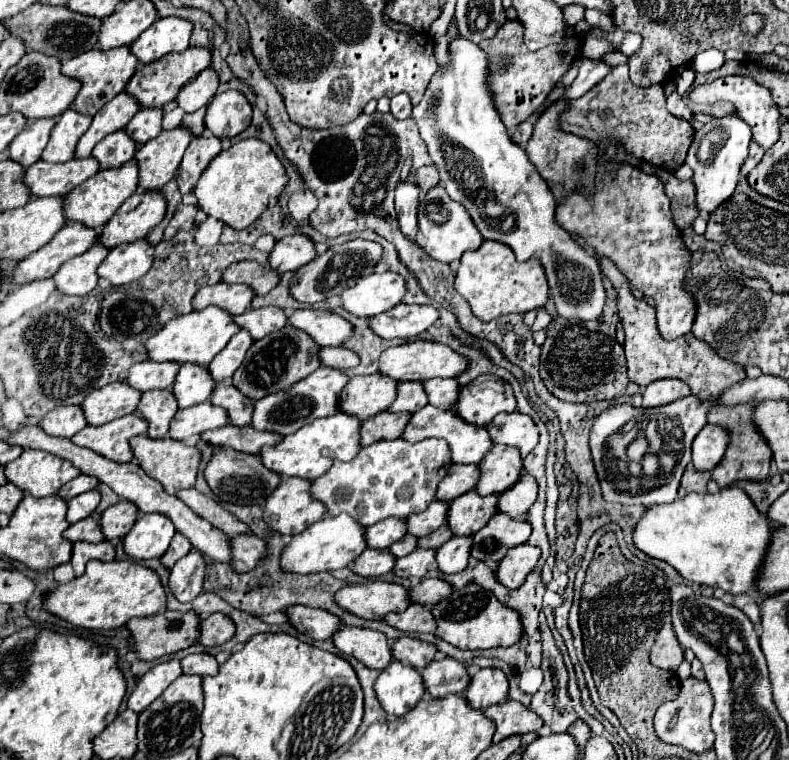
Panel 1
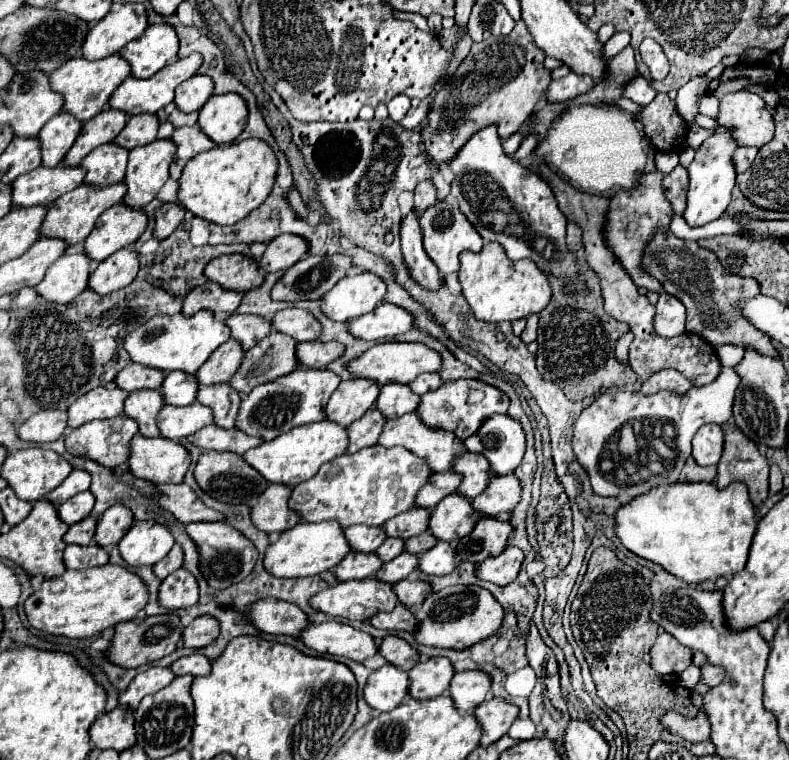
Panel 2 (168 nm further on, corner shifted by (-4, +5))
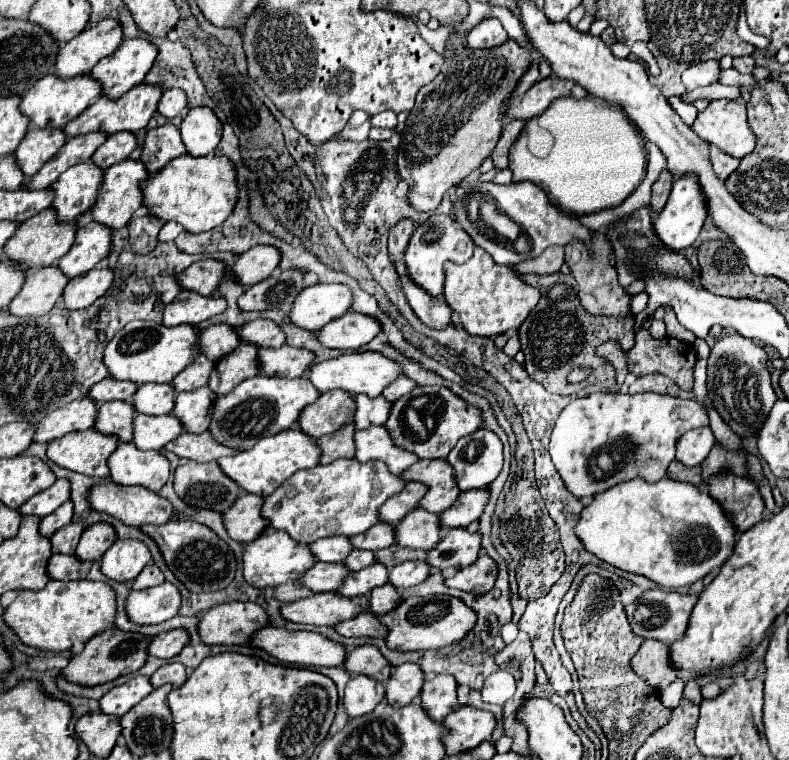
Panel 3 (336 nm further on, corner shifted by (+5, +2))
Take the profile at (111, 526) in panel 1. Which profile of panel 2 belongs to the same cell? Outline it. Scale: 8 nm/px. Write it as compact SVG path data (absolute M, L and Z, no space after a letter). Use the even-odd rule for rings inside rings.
M116 503L116 505L112 505L112 507L108 507L104 511L102 519L98 521L94 539L102 547L116 545L128 533L128 529L132 527L132 523L134 523L132 511L126 505Z

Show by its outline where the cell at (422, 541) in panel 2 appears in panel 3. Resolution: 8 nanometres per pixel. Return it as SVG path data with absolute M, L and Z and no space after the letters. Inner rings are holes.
M393 544L391 548L383 548L379 552L375 552L375 562L387 566L387 568L393 568L395 564L401 564L401 562L407 562L407 560L417 560L419 554L417 550L411 550L411 548L399 548L397 544Z

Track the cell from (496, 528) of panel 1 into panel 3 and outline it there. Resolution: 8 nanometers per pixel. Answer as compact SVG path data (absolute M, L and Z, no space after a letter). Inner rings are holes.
M451 528L443 534L437 546L427 550L427 564L437 570L459 570L473 564L481 550L481 534L467 532L465 528Z

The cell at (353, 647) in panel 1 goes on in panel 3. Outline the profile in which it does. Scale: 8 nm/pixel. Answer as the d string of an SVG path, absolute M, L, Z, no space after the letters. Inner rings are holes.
M273 626L257 630L255 636L251 636L249 646L265 650L267 654L275 656L279 662L297 664L297 666L303 666L303 668L309 668L309 666L339 666L339 664L343 664L343 656L345 656L345 648L341 644L337 644L337 642L317 634L317 632L291 632L291 630L273 628Z

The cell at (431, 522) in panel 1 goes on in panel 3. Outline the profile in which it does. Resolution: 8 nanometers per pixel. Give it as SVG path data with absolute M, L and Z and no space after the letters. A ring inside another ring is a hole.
M379 522L375 526L371 526L367 532L363 532L363 536L351 536L349 542L353 548L371 550L371 552L381 550L381 548L389 548L395 542L393 526Z

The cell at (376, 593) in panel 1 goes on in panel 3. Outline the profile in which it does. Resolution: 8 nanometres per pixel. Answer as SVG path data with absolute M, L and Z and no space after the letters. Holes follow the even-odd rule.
M337 592L311 594L297 602L281 606L281 616L295 624L313 624L313 626L335 626L359 612L365 612L363 598L341 600Z

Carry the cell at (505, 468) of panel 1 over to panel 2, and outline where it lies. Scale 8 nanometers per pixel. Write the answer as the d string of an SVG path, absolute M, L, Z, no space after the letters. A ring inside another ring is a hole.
M466 453L466 455L458 457L456 465L452 469L456 473L464 475L464 481L460 483L458 493L462 493L462 495L466 495L470 499L478 497L492 481L490 463L480 453Z

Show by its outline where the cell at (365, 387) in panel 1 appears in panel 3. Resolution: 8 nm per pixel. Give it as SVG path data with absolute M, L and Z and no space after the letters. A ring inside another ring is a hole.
M325 392L299 414L299 428L311 438L337 432L355 416L355 400L347 392Z

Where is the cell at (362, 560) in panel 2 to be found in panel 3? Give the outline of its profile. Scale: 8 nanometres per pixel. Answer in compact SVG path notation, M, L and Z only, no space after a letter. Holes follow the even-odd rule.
M315 562L303 576L301 586L311 592L337 592L339 584L347 576L347 568L343 564L323 564Z

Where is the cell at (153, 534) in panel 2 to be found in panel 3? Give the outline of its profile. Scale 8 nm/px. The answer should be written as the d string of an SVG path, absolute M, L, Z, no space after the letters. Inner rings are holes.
M115 540L101 558L101 572L115 582L131 582L147 566L151 554L139 540Z

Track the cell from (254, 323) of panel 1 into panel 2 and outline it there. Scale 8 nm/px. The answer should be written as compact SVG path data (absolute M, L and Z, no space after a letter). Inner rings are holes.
M234 313L226 325L232 331L232 337L242 341L244 349L254 347L260 339L264 339L272 331L272 321L258 315L238 315Z

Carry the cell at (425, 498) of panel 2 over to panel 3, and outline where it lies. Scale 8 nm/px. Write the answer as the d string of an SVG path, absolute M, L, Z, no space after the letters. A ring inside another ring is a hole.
M409 482L399 494L391 496L383 508L379 508L379 520L385 522L385 524L397 524L399 520L403 520L403 516L407 516L407 512L415 510L417 508L417 502L419 502L419 496L423 496L427 488L423 488L423 484L415 484L415 482Z

